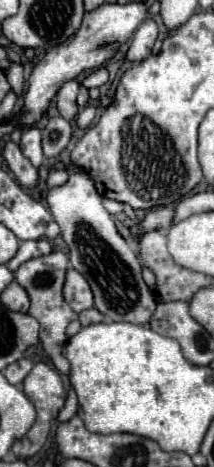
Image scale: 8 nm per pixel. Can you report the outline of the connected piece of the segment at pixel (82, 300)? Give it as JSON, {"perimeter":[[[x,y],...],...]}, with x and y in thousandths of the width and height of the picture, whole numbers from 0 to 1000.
{"perimeter":[[[318,572],[318,580],[308,580],[299,640],[346,657],[355,670],[383,670],[383,666],[439,657],[430,653],[430,645],[439,645],[430,619],[421,619],[411,602],[346,572]]]}

